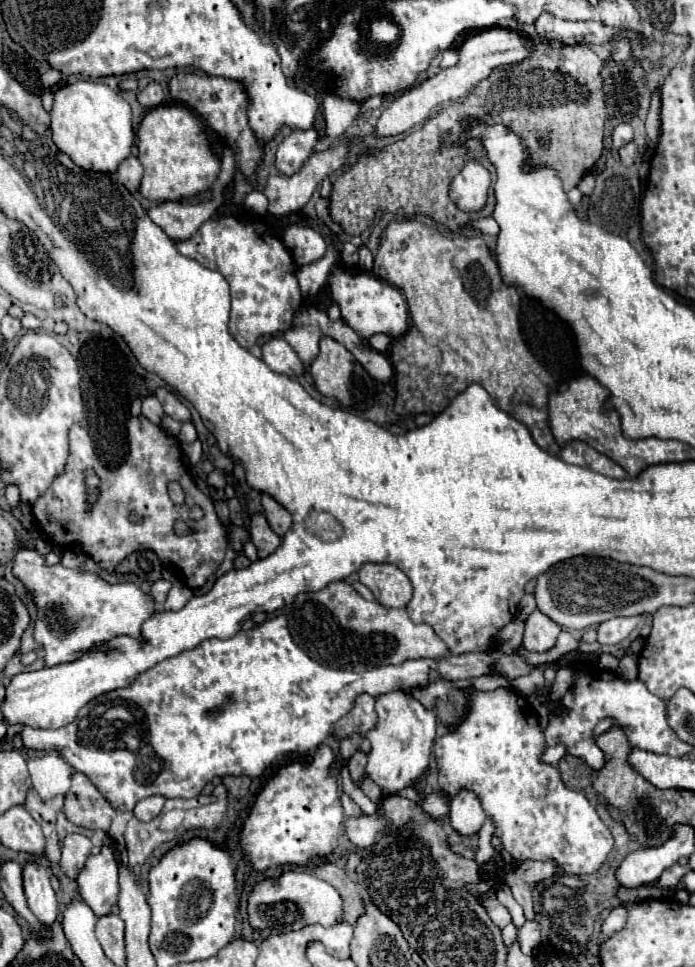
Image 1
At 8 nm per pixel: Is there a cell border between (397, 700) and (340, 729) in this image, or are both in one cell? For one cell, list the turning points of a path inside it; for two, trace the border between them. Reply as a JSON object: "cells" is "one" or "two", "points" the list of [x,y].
{"cells":"two","points":[[367,753],[371,743],[366,735],[368,731],[377,727],[379,719],[375,710],[375,698]]}

